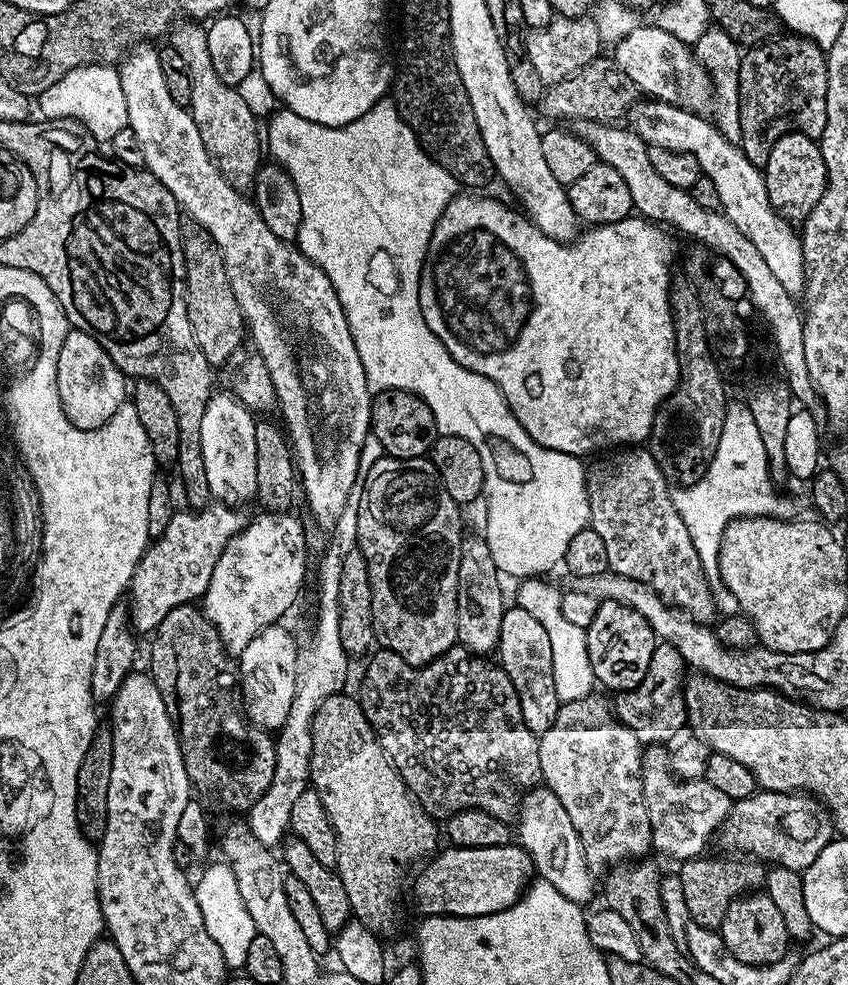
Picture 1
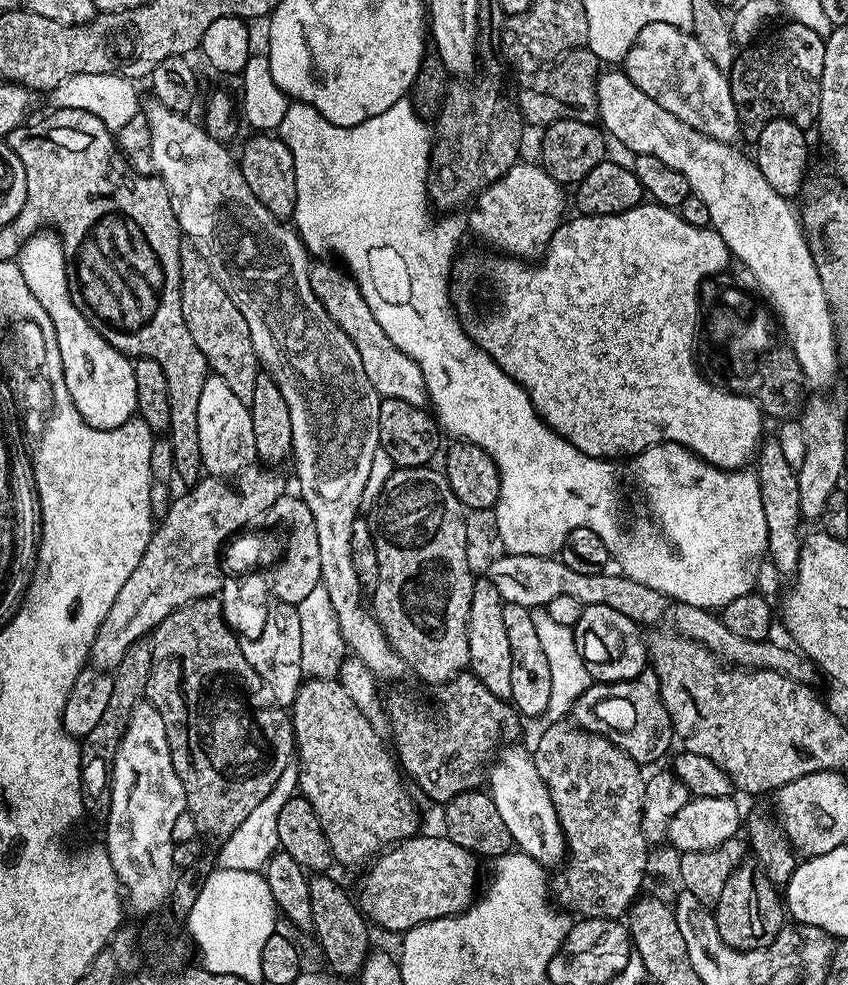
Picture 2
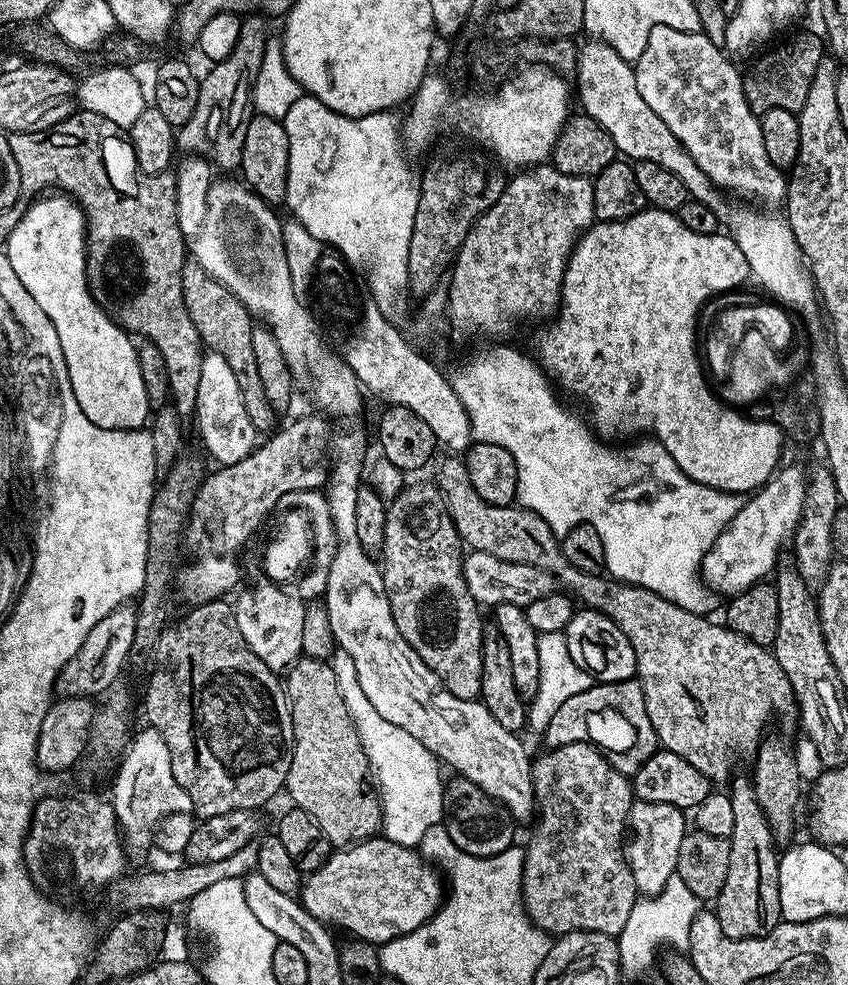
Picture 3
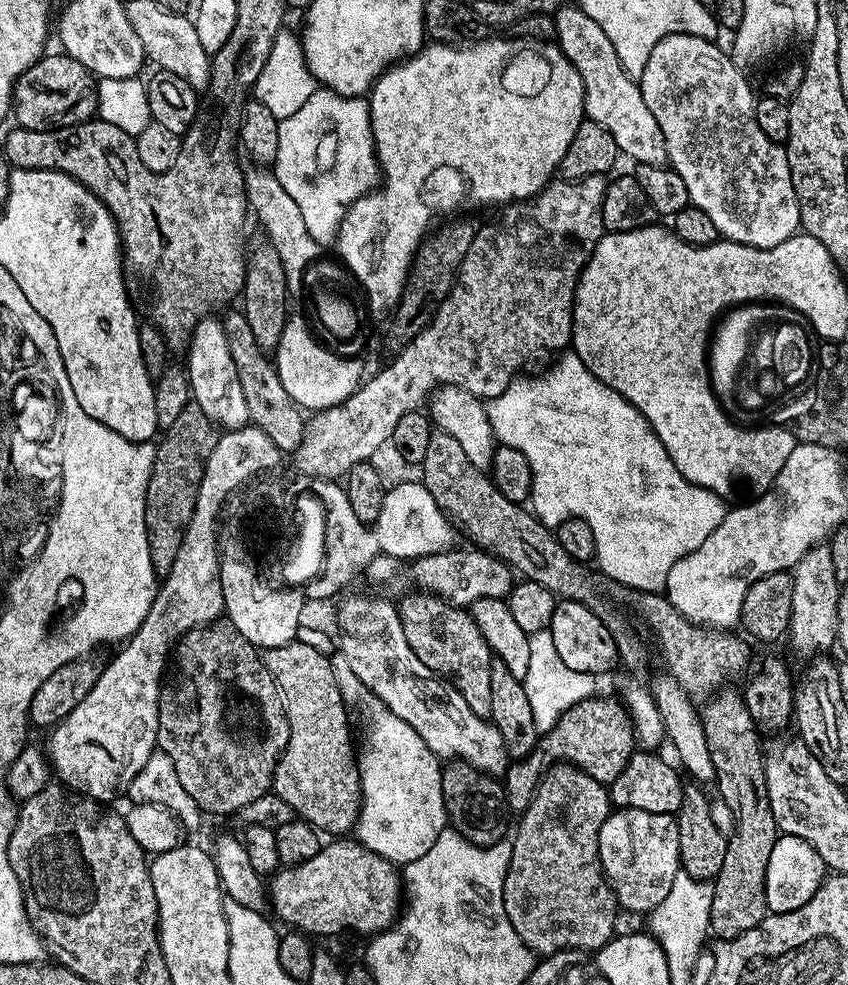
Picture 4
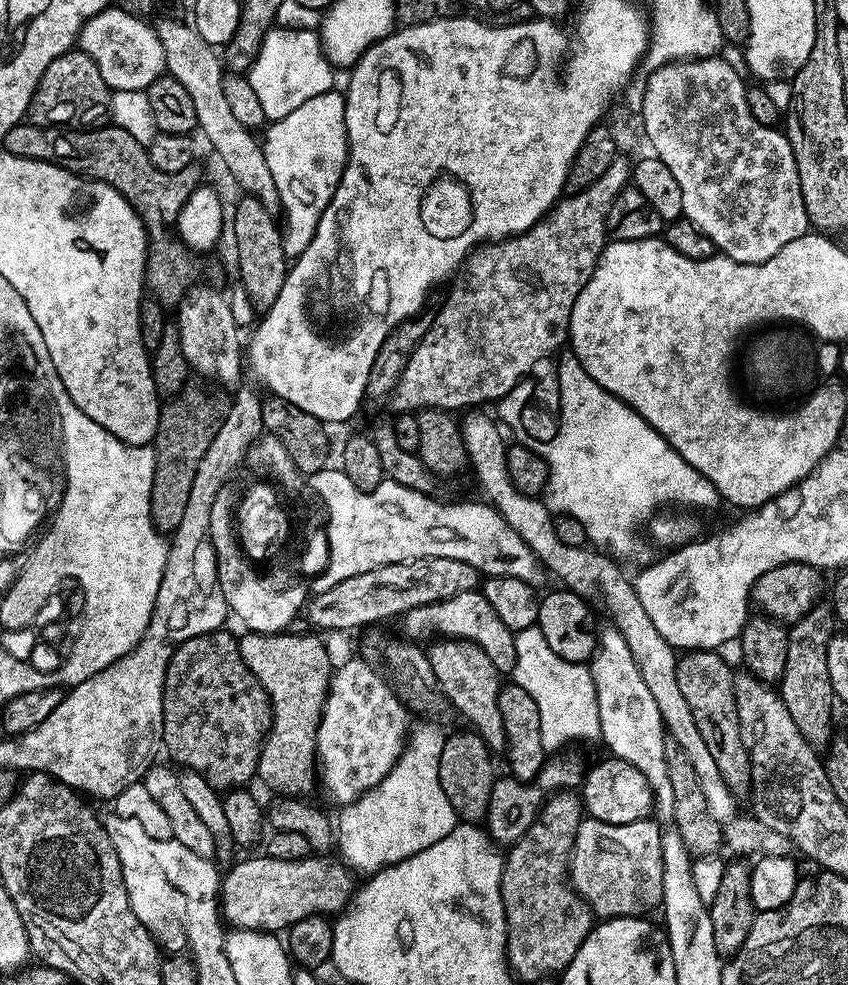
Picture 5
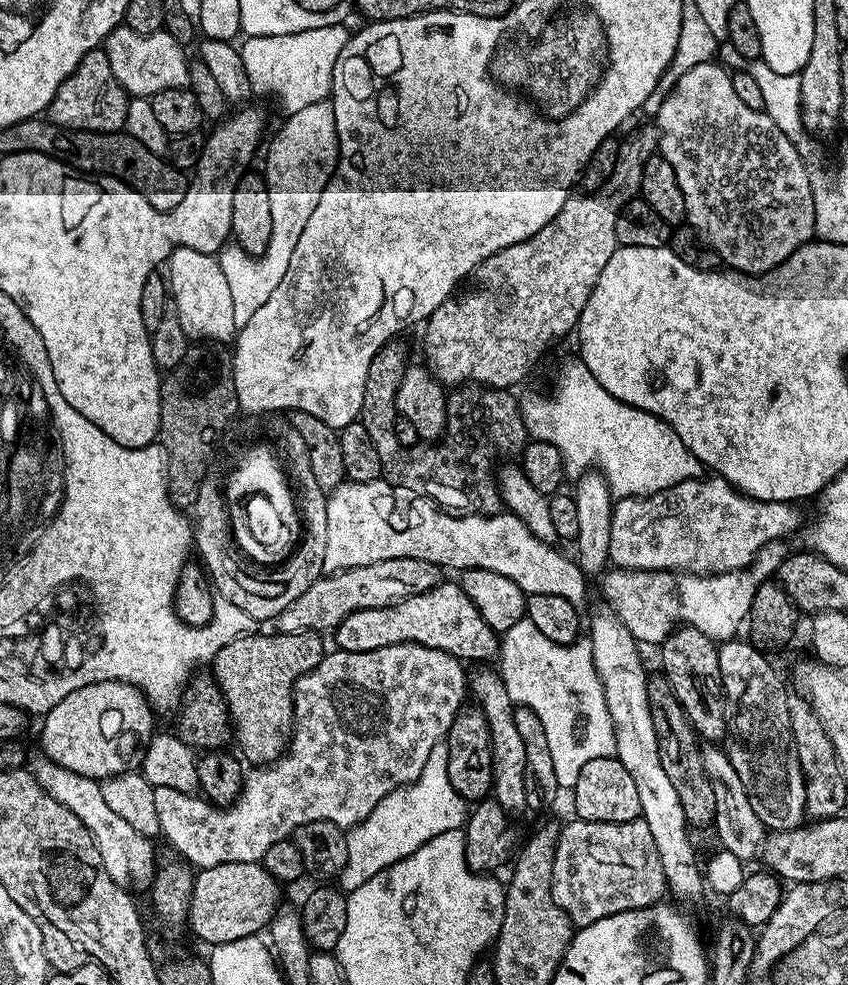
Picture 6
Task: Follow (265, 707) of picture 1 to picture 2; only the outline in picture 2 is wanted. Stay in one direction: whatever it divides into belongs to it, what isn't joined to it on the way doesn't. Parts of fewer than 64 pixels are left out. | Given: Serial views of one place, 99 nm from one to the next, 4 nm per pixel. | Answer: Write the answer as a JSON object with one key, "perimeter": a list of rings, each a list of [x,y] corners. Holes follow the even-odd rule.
{"perimeter":[[[273,603],[268,608],[268,616],[262,626],[262,634],[245,639],[242,652],[257,671],[263,687],[269,692],[277,705],[290,706],[296,701],[296,695],[305,679],[302,670],[302,622],[298,622],[298,610],[294,604]]]}

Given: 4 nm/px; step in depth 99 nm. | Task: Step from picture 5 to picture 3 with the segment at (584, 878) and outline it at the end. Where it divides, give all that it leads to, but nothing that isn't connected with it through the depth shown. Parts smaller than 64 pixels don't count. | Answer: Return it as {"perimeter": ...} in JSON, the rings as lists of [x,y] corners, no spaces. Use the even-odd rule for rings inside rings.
{"perimeter":[[[633,799],[632,809],[628,815],[630,835],[626,840],[628,865],[634,874],[637,893],[645,897],[658,895],[666,886],[667,879],[676,874],[678,850],[682,838],[689,831],[690,824],[684,821],[685,809],[670,806],[666,802],[646,802]]]}

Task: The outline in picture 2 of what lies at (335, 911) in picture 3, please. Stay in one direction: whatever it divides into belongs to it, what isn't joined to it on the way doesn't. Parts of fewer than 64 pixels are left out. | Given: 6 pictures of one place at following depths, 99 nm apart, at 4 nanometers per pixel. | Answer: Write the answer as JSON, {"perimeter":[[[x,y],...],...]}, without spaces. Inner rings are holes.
{"perimeter":[[[439,835],[411,836],[391,845],[371,861],[372,869],[360,884],[358,903],[375,927],[377,924],[388,932],[403,934],[431,920],[465,912],[477,899],[478,858],[470,850],[462,850],[462,846],[447,835]]]}

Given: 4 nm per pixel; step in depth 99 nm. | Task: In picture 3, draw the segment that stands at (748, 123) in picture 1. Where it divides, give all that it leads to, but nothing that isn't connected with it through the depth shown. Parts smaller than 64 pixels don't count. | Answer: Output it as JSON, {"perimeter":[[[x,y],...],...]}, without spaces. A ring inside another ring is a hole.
{"perimeter":[[[795,32],[777,48],[769,47],[769,52],[758,57],[752,69],[743,73],[746,102],[754,110],[785,108],[797,114],[802,110],[806,94],[810,94],[810,82],[814,82],[814,70],[818,70],[820,61],[825,59],[826,44],[812,32]]]}

